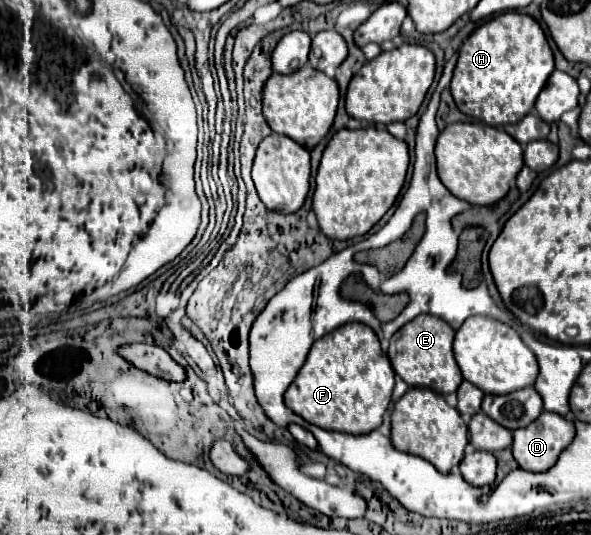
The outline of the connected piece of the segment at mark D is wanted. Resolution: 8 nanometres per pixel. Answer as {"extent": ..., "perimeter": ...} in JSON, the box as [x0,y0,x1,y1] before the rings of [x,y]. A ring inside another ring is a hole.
{"extent":[514,411,572,471],"perimeter":[[[544,411],[528,427],[514,431],[514,459],[526,471],[546,471],[556,463],[560,451],[566,449],[572,439],[572,421],[558,413]]]}

